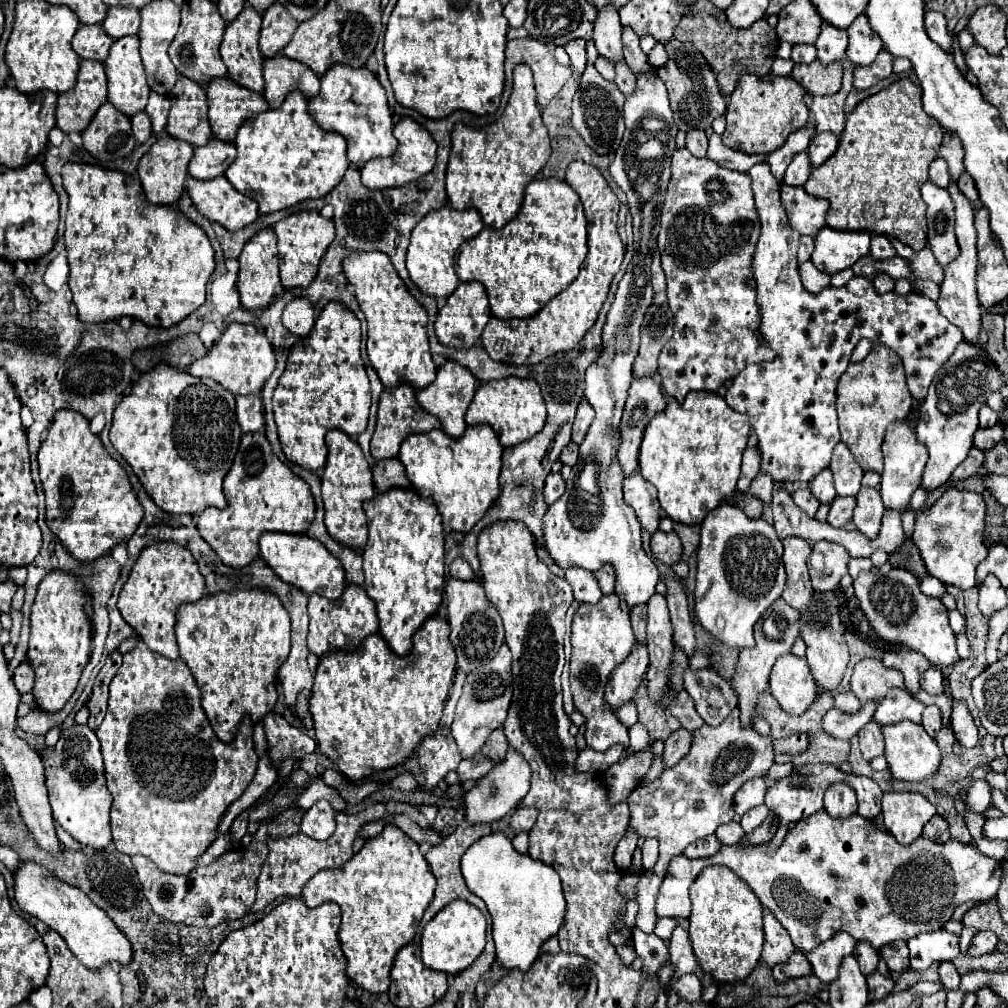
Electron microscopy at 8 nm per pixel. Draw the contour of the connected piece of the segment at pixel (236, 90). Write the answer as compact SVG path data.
M214 79L206 95L210 105L210 127L220 141L234 141L240 125L248 117L270 109L260 93L248 91L232 79Z

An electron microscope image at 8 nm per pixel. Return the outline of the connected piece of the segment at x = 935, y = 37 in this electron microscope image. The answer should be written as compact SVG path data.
M926 11L926 19L924 21L926 21L926 33L928 33L928 37L936 45L940 45L944 51L948 51L950 45L952 45L952 37L950 37L950 33L946 29L944 15L942 13L934 13L934 11Z

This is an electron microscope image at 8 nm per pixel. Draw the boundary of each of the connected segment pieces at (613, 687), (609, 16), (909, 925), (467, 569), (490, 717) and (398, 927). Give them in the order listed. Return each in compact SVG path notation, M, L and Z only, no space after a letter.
M634 643L630 655L612 671L606 685L606 701L612 709L618 709L622 703L630 701L642 683L642 677L648 669L648 645Z
M616 9L598 11L598 19L594 25L594 45L598 55L610 63L618 63L624 59L622 55L622 25Z
M822 809L812 817L800 819L774 853L768 853L768 843L746 845L744 841L738 841L734 845L722 845L716 855L706 859L690 859L686 855L672 857L670 873L666 873L666 879L658 891L656 917L686 919L690 915L688 889L694 883L694 877L708 865L726 865L738 873L760 897L762 905L782 923L796 949L802 953L812 951L816 945L840 931L850 933L858 941L870 941L874 949L900 939L908 941L924 931L936 931L944 927L960 903L990 901L996 897L996 889L1004 873L1002 861L984 857L974 845L964 845L954 839L940 845L922 835L910 845L900 845L888 831L878 829L874 821L868 821L856 813L846 819L834 819Z
M456 557L452 563L450 563L450 575L454 579L472 579L474 573L472 573L472 567L468 565L468 561L464 561L462 557Z
M502 645L498 655L490 663L472 671L466 677L464 691L460 695L460 701L456 707L456 717L452 723L452 735L464 757L472 757L476 751L480 751L484 741L488 739L488 735L494 729L498 729L508 715L508 707L510 707L510 699L512 699L510 661L512 661L512 653L510 653L508 645Z
M394 825L364 843L364 847L340 869L316 873L302 889L308 907L324 901L338 903L342 925L338 939L346 957L346 975L358 987L370 993L384 993L390 985L390 965L400 947L408 945L422 921L426 907L434 897L436 879L422 857L418 843Z

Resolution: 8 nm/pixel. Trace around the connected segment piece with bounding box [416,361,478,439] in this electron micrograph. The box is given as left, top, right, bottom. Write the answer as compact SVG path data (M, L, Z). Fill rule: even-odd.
M446 361L438 369L436 379L428 387L416 391L416 399L418 399L418 403L422 405L424 411L428 411L428 413L432 413L432 415L436 415L440 419L442 429L450 437L460 439L464 435L464 429L466 429L464 415L466 415L466 409L468 409L474 393L476 393L476 387L478 387L478 381L476 381L476 377L472 377L472 373L468 373L468 369L464 369L456 361Z

